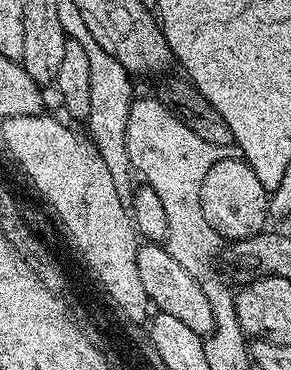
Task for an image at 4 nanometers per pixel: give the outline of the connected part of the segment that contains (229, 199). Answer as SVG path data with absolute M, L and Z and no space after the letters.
M242 158L218 160L205 174L205 182L201 186L201 206L205 210L205 218L209 218L209 226L217 230L224 241L234 242L256 236L269 224L269 193L257 179L257 174Z

